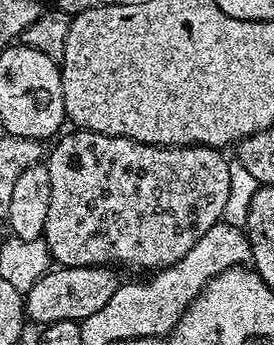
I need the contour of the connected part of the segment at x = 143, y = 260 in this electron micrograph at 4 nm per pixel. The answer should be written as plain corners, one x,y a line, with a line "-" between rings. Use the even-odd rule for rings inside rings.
73,129
70,132
70,135
62,134
52,144
53,152
47,155
51,205
47,205
43,238
54,264
114,269
134,267
137,271
156,272
179,261
211,225
222,222
230,192
230,160
221,156
224,154
218,148
156,147
94,131

